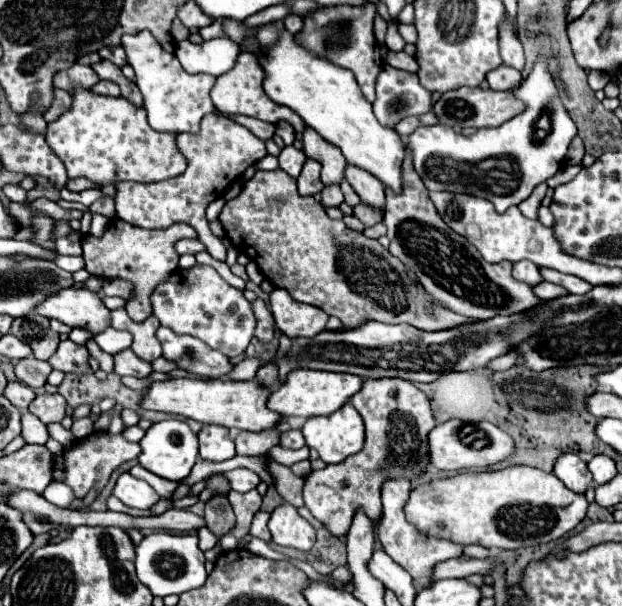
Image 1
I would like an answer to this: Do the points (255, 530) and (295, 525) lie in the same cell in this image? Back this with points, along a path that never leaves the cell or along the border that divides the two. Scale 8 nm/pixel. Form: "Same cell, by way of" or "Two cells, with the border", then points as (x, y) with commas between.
Two cells, with the border (271, 514), (268, 523), (268, 527), (271, 533), (271, 542)

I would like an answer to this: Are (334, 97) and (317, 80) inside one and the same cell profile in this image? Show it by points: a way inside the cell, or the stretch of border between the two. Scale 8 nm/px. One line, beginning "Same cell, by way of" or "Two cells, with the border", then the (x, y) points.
Same cell, by way of (321, 94)

